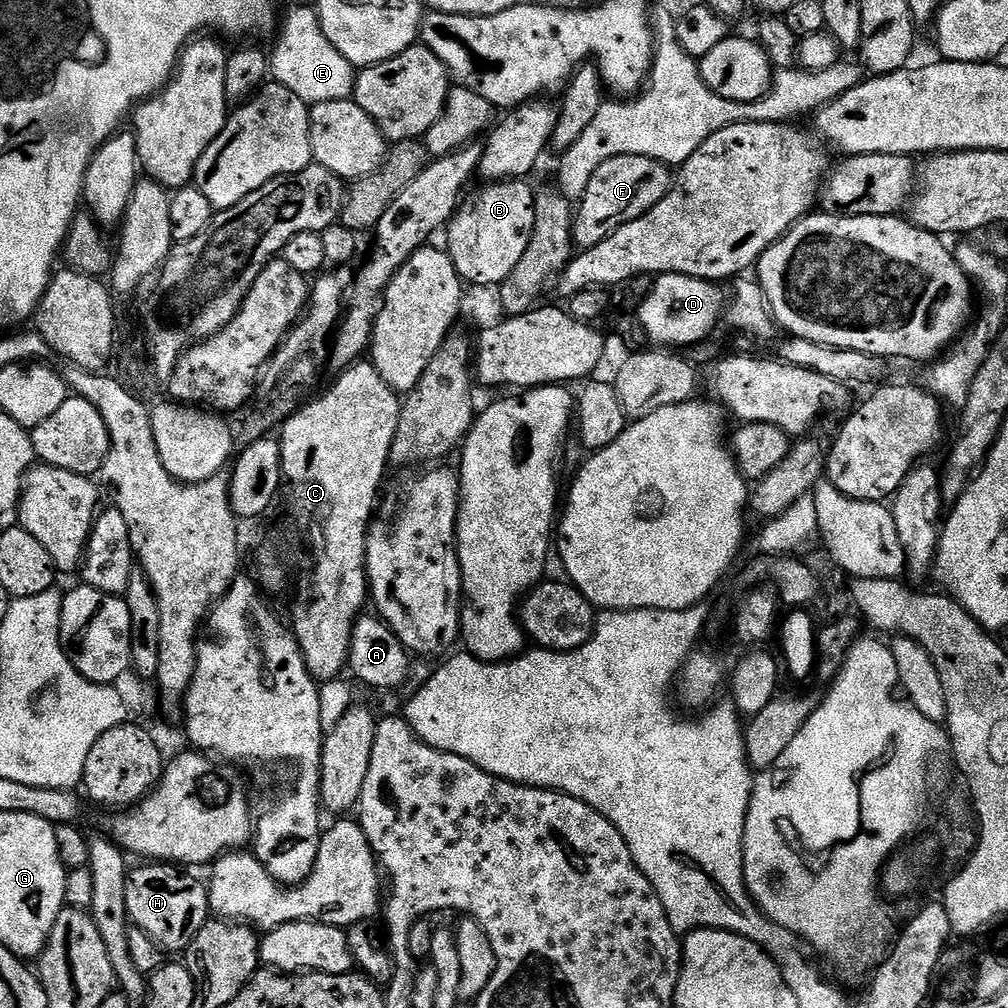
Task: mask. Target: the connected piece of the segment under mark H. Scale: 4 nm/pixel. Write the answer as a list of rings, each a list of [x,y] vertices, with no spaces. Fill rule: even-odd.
[[[148,862],[145,868],[133,867],[126,882],[126,910],[129,921],[154,938],[165,953],[183,953],[210,919],[205,881],[195,880],[191,871],[171,862]]]

